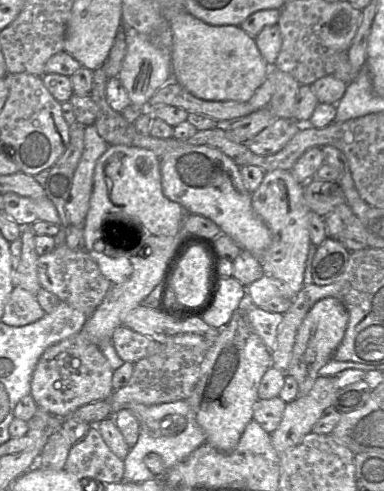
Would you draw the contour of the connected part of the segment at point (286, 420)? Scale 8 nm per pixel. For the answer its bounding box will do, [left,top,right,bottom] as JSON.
[270,376,337,453]

